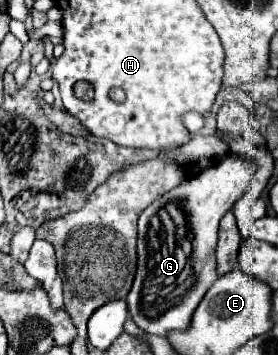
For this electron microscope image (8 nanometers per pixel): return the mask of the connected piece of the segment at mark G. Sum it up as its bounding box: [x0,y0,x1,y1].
[126,157,254,337]

